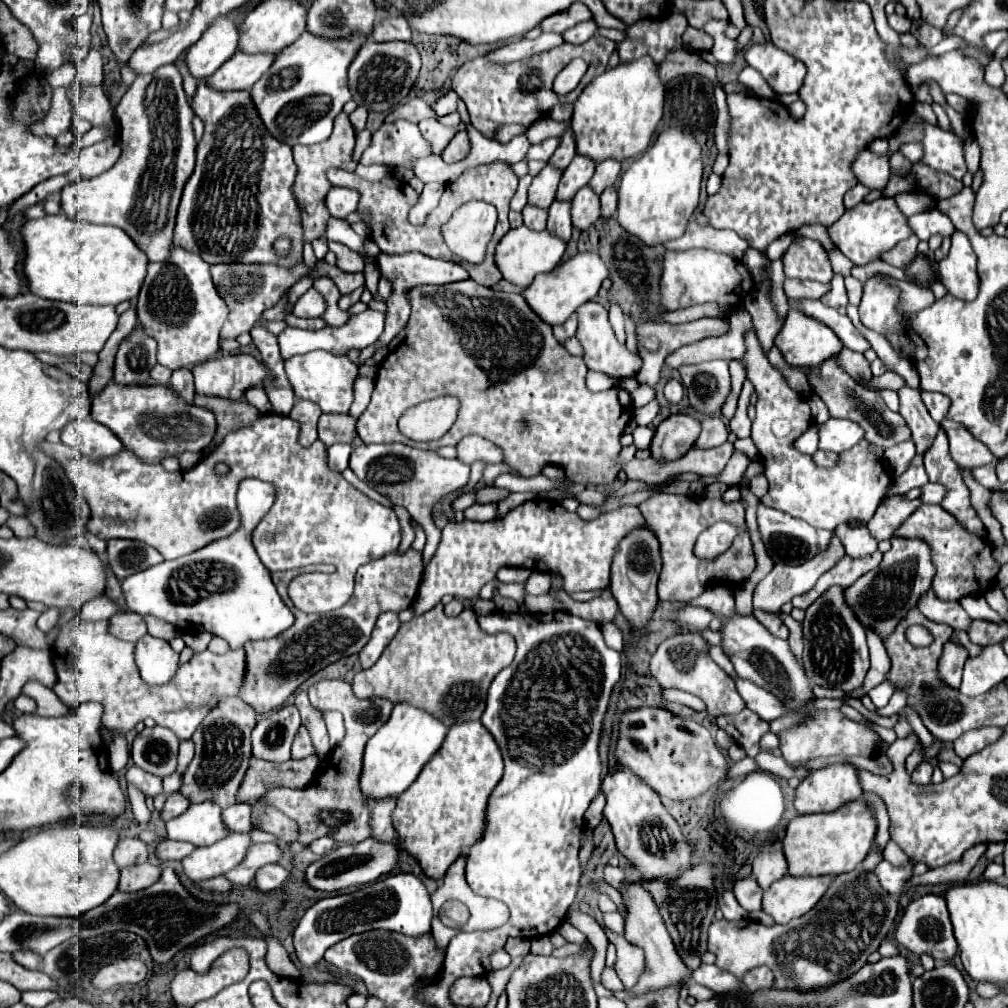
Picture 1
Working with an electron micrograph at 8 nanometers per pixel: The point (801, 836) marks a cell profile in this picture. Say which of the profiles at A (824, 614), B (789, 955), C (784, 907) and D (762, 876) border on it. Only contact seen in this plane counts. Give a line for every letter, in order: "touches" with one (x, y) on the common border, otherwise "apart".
A: apart
B: touches (847, 871)
C: touches (809, 875)
D: touches (786, 860)

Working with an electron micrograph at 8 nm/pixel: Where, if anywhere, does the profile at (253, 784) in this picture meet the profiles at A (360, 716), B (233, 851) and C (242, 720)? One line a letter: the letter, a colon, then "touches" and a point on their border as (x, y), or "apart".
A: touches (284, 786)
B: apart
C: touches (242, 779)

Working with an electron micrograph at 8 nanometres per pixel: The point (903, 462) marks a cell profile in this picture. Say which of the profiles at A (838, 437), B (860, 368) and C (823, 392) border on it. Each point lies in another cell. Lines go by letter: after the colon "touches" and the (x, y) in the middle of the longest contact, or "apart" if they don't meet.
A: apart
B: apart
C: touches (897, 443)

